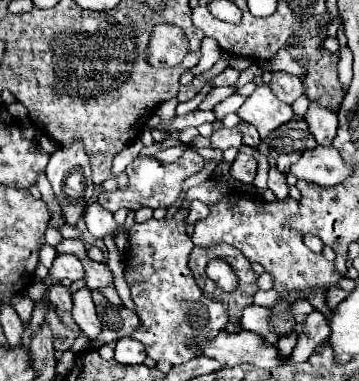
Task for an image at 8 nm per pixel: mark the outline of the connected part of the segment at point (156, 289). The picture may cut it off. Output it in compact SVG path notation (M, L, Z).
M176 212L170 220L152 218L144 224L134 224L128 238L130 248L124 260L124 278L130 286L136 314L140 318L140 330L136 330L132 338L144 344L146 354L152 360L166 360L172 365L201 355L199 350L187 347L186 342L193 337L212 338L228 324L224 306L206 298L190 274L188 256L194 244L186 234L184 220L186 212Z

